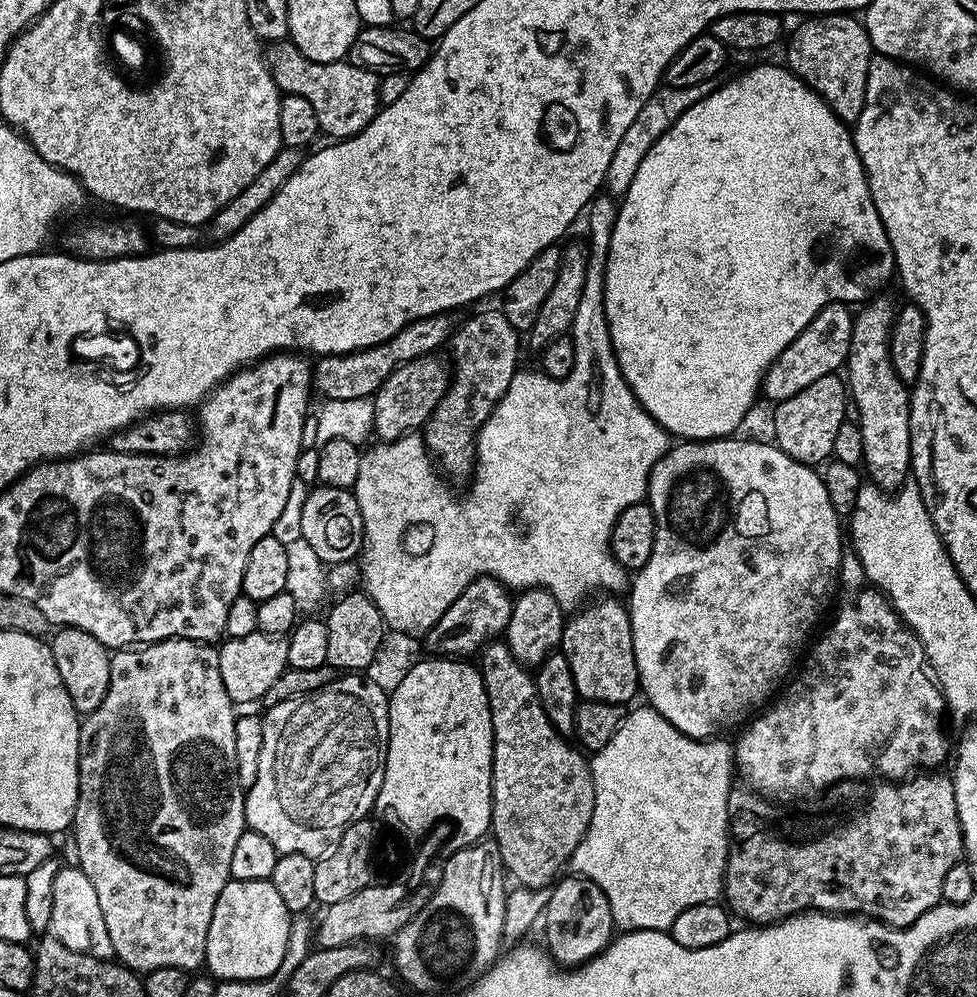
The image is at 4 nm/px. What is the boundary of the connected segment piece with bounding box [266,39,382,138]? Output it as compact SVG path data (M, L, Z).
M291 39L277 40L269 48L272 49L267 49L266 63L276 87L281 93L306 98L306 102L314 106L318 126L325 137L347 138L358 134L380 111L381 77L377 73L347 59L314 62L306 58L306 54L302 54Z

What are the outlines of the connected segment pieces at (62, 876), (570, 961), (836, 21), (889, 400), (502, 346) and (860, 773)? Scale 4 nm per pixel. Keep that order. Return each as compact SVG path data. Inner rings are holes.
M61 866L54 878L54 911L50 914L48 932L54 938L58 938L62 946L70 946L70 950L78 950L78 954L90 954L99 960L109 959L113 955L110 933L106 930L106 918L102 918L102 905L98 903L98 893L94 891L90 878L86 878L86 874L78 866L72 868Z
M565 875L555 881L554 887L556 889L548 892L548 904L544 908L542 917L544 936L548 939L546 951L561 966L579 966L586 963L587 960L594 959L614 939L610 902L606 902L606 894L602 894L600 887L593 880L587 880L585 876Z
M816 14L801 20L788 48L787 67L826 101L838 119L856 121L866 102L866 78L874 55L868 31L852 14Z
M877 294L855 313L846 361L846 387L858 408L864 451L862 464L868 467L867 479L884 490L899 489L909 479L911 465L910 388L898 378L898 374L894 374L888 349L896 310L895 303L891 304L884 294Z
M500 310L476 312L461 328L459 325L453 331L450 364L454 371L446 394L422 429L429 456L449 481L471 481L476 467L476 435L490 418L502 394L506 394L510 382L521 367L520 344L522 348L521 333L510 326L510 322L506 322Z
M868 586L857 596L854 602L841 603L842 606L836 612L836 617L828 624L824 633L821 631L815 637L816 645L807 649L798 671L787 681L786 687L761 711L753 715L747 721L744 733L734 740L734 768L747 787L763 794L768 798L804 798L809 794L819 794L825 788L840 780L859 780L861 778L883 778L893 782L899 782L909 774L917 770L936 770L941 767L940 763L950 756L950 740L944 733L944 716L946 720L946 705L944 693L941 692L939 684L930 675L924 659L924 647L920 639L910 631L907 624L892 608L892 603Z

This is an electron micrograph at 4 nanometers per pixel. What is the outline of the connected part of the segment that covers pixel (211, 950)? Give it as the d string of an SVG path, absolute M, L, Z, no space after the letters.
M229 878L226 886L222 886L222 894L218 894L218 902L214 902L214 914L210 918L210 934L206 934L204 964L207 971L217 981L261 980L272 976L274 970L282 966L282 958L286 958L286 950L293 943L292 920L294 920L293 913L286 910L286 902L282 902L271 880Z

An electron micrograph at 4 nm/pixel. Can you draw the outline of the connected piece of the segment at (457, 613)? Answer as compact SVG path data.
M480 576L442 614L442 618L428 633L426 641L433 648L433 653L444 658L468 658L471 652L479 653L487 640L492 640L496 635L507 633L510 614L512 613L513 593L502 581L494 576Z

